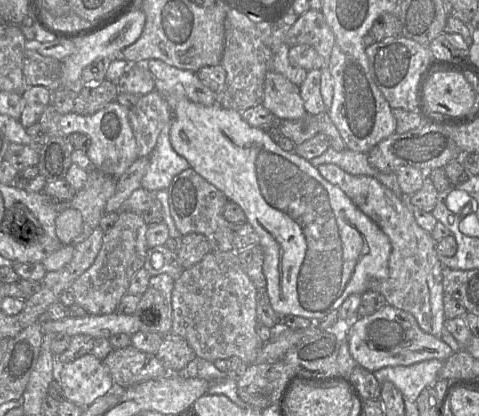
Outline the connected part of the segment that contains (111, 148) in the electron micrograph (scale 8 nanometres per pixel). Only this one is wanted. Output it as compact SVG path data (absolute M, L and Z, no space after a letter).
M114 101L92 115L80 115L74 112L64 114L59 120L60 134L85 134L90 140L86 151L92 168L115 179L119 178L139 157L138 146L129 123L129 108Z

